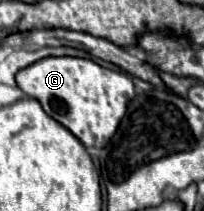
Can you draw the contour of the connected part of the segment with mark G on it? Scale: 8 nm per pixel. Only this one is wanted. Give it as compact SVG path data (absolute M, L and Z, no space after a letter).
M49 57L17 73L19 89L41 103L43 111L67 127L85 147L101 149L115 135L135 87L131 77L79 57Z

